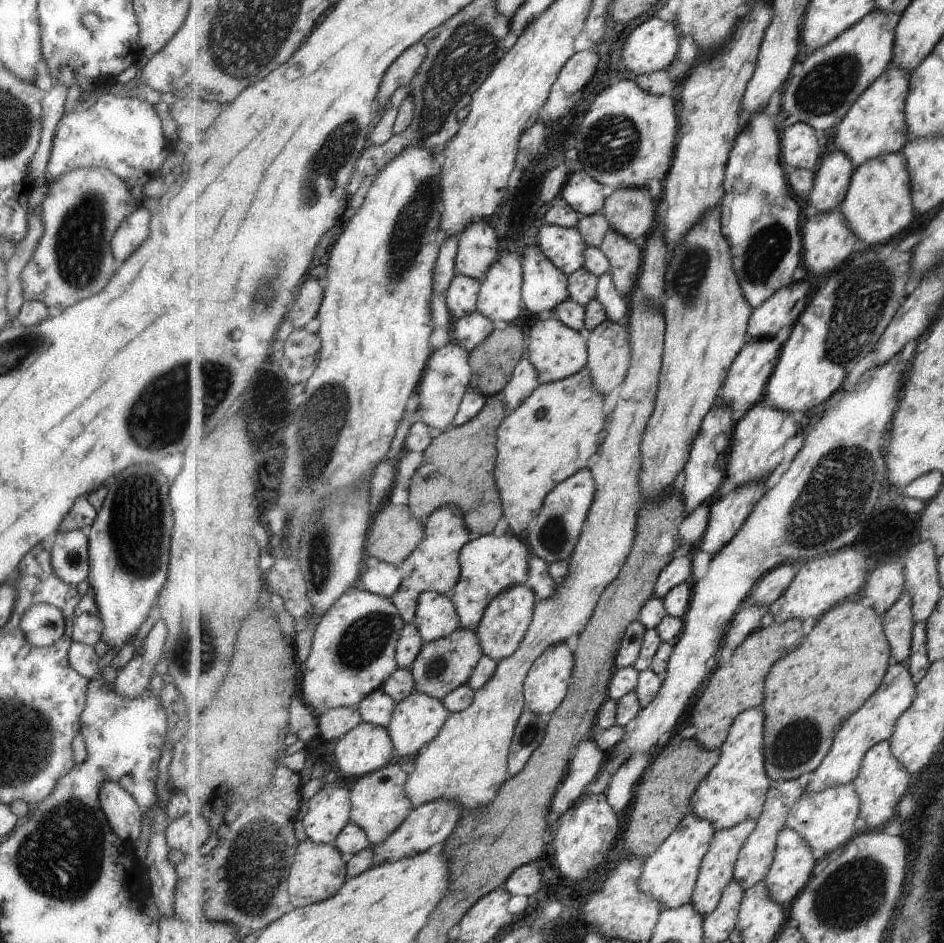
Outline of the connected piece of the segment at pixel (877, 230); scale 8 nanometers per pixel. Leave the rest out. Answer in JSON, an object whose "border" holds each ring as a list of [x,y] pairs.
{"border":[[[882,154],[855,168],[852,184],[840,209],[866,246],[889,242],[905,228],[909,228],[917,212],[912,199],[912,178],[905,154]]]}

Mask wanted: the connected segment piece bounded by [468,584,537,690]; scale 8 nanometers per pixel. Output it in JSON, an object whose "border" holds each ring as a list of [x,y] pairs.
{"border":[[[525,584],[506,590],[489,603],[483,620],[476,630],[485,655],[481,657],[480,664],[476,666],[468,682],[475,690],[483,689],[496,676],[499,662],[512,657],[520,649],[520,644],[533,622],[536,612],[535,602],[537,602],[536,592]]]}

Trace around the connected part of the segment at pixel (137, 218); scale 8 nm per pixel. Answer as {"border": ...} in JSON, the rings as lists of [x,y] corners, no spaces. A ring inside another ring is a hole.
{"border":[[[140,206],[121,220],[110,240],[112,257],[117,264],[122,263],[145,240],[149,219],[150,212]]]}

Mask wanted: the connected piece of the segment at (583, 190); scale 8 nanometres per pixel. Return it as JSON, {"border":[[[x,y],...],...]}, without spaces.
{"border":[[[582,169],[569,176],[561,195],[578,213],[591,216],[604,208],[608,194],[604,184]]]}

